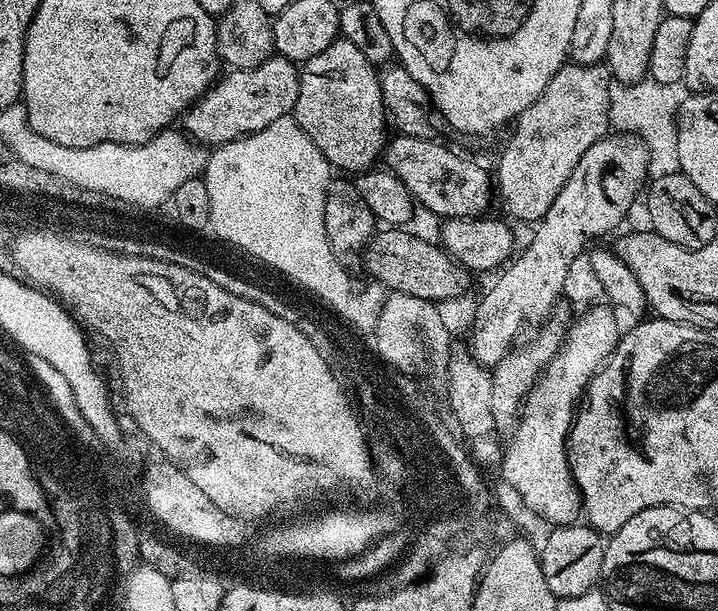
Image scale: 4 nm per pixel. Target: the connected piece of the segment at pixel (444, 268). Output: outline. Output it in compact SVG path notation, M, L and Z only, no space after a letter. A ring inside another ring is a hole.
M388 226L377 231L362 252L365 270L382 287L389 288L392 291L389 293L399 294L401 297L413 295L415 298L441 302L440 300L456 300L459 296L466 295L473 280L468 269L450 258L439 243L432 241L431 244L412 232L404 231L408 230L400 226Z

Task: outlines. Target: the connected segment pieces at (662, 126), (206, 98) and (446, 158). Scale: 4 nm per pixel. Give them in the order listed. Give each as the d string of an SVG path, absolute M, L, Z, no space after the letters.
M651 78L639 80L634 84L614 82L609 88L609 125L617 133L638 137L647 146L649 177L656 179L679 172L676 115L690 95L688 88L682 82L660 83Z
M273 54L258 66L237 68L227 74L221 75L184 113L182 128L191 139L205 146L229 144L258 130L266 130L270 122L278 122L278 118L289 115L295 109L300 68L285 56Z
M396 134L385 143L382 164L410 190L413 201L428 212L444 220L483 217L484 212L494 204L494 180L484 168L479 168L472 160L459 156L444 144L435 144L435 139L423 140L417 136Z

